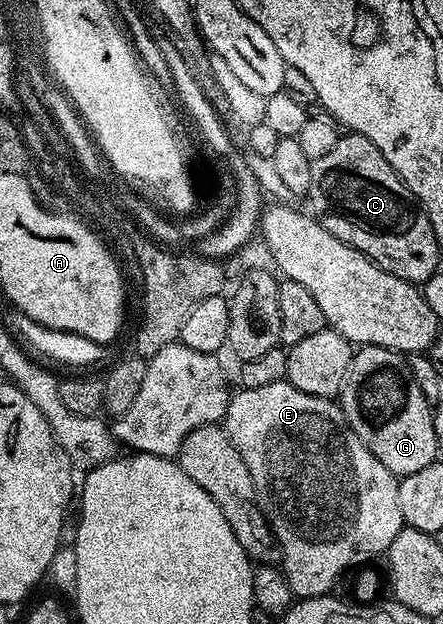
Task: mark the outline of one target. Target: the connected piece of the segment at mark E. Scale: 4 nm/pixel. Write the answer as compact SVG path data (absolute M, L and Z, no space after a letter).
M286 380L270 383L268 387L238 388L230 396L229 406L223 418L223 428L229 434L231 443L235 443L239 455L243 455L243 463L247 463L247 471L251 471L251 479L257 492L257 503L261 506L263 515L269 521L271 531L277 540L277 547L281 551L279 565L291 587L294 598L326 596L332 590L329 588L332 585L334 588L344 577L345 570L358 559L373 559L369 557L375 556L376 553L388 554L395 535L399 535L399 531L406 528L403 511L399 511L399 487L397 486L399 478L391 471L387 471L387 467L383 467L383 463L379 463L379 459L375 459L375 455L371 455L371 451L367 451L367 447L363 447L359 435L355 435L355 431L351 431L340 404L334 403L330 398L307 395Z

